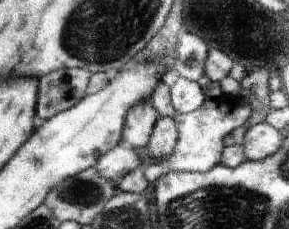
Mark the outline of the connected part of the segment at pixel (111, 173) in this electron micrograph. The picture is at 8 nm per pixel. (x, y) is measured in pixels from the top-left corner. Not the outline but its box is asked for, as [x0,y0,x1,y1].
[95,144,142,185]

